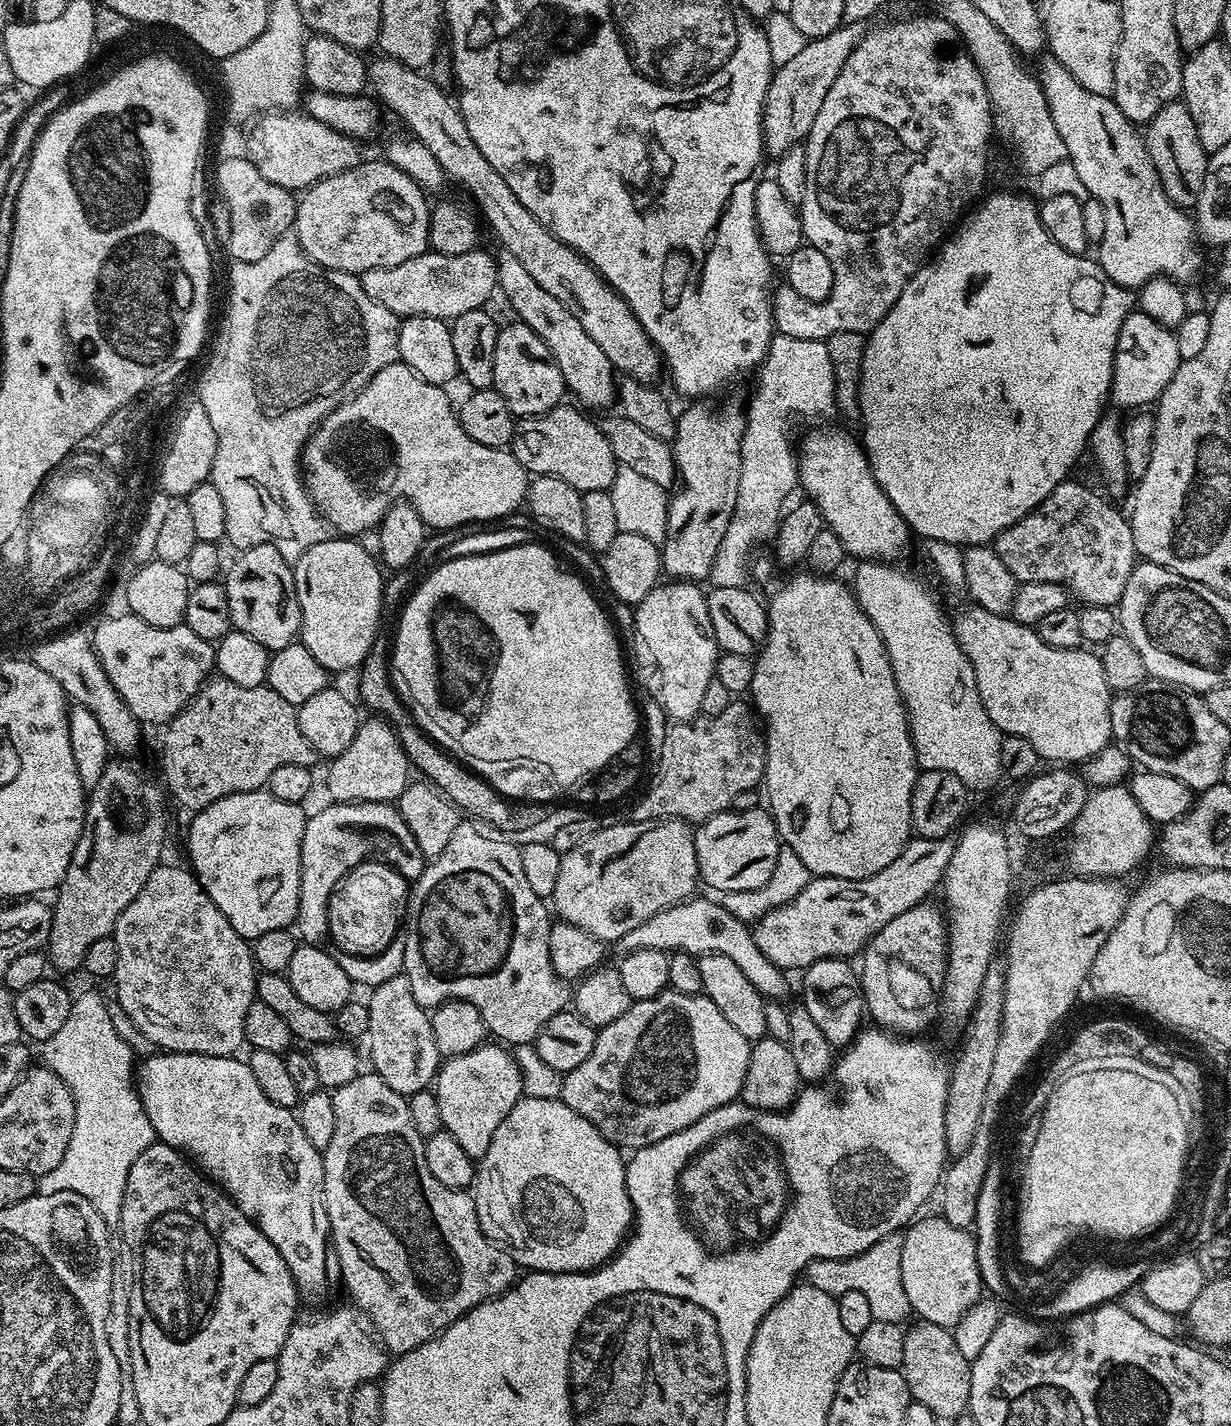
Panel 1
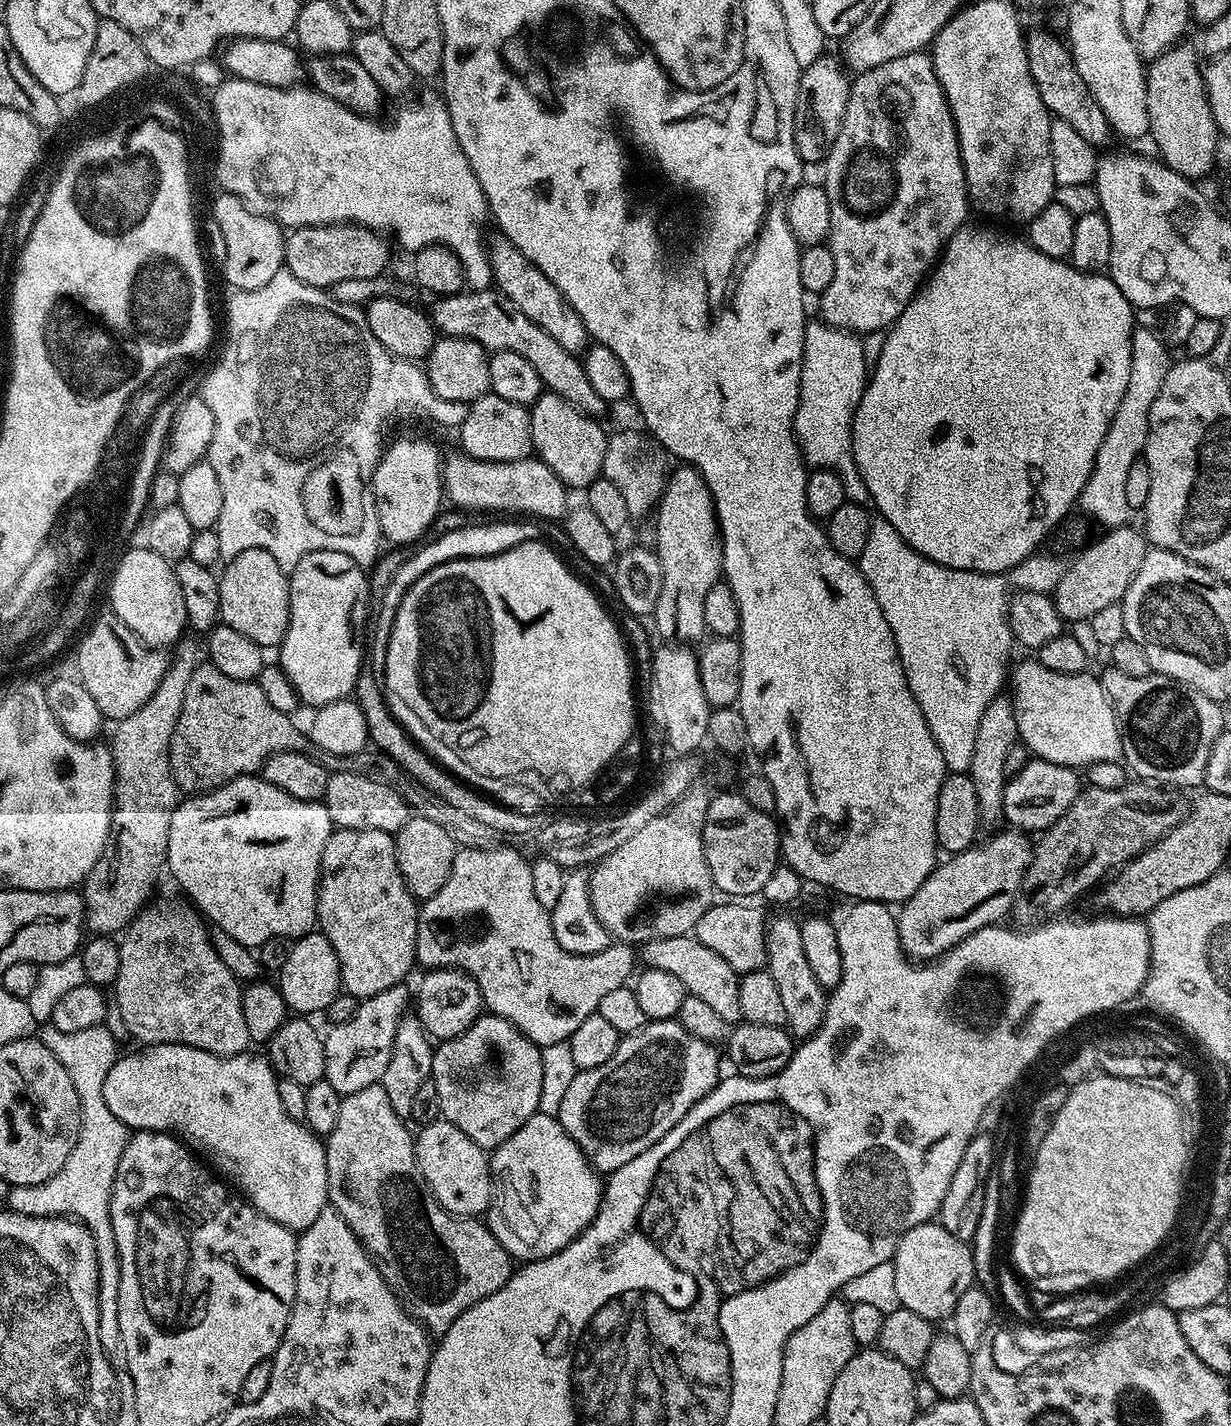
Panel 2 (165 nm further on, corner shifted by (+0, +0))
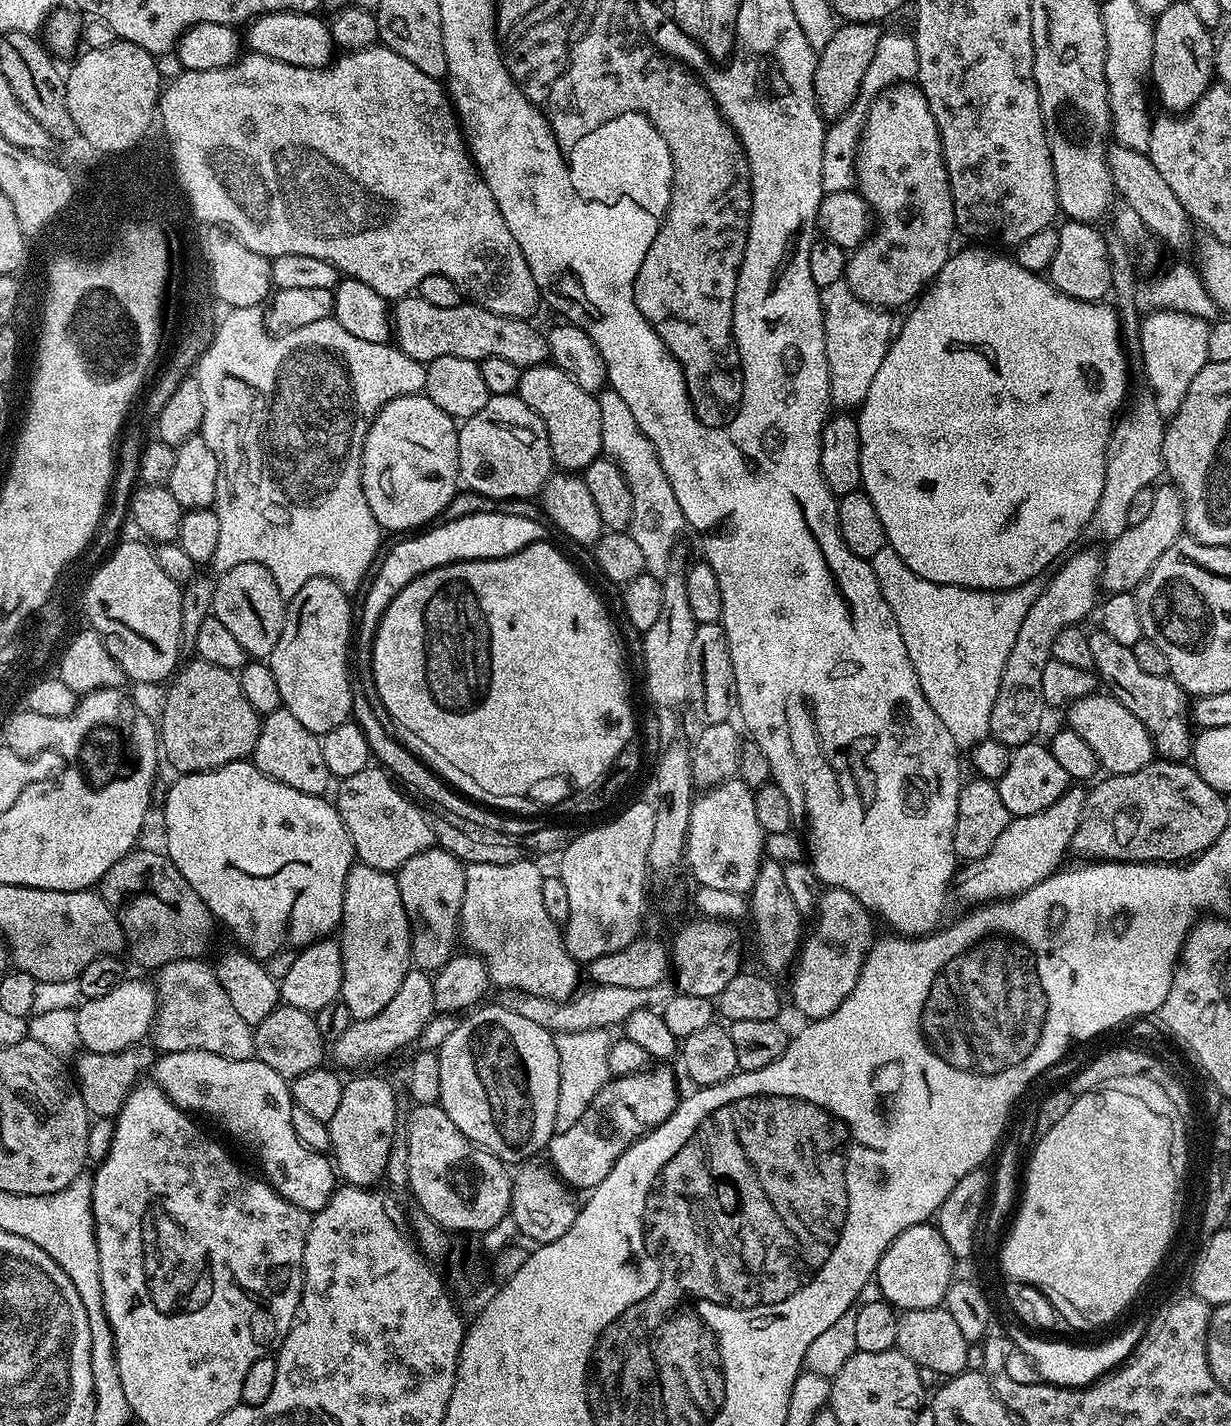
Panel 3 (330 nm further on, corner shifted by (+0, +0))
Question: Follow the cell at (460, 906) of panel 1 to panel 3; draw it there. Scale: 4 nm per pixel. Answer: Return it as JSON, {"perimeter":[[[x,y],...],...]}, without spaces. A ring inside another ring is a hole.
{"perimeter":[[[521,858],[509,865],[469,864],[464,873],[466,894],[462,894],[458,932],[465,945],[484,958],[489,977],[495,983],[521,984],[553,998],[567,998],[577,991],[581,983],[577,957],[564,943],[561,925],[546,914],[542,903],[545,873],[539,866]]]}

